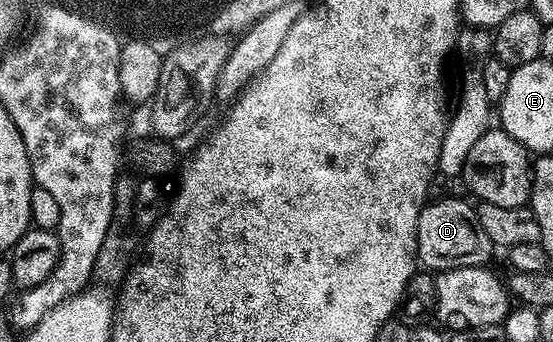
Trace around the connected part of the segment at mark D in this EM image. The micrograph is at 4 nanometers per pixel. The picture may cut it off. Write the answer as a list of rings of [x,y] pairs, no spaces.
[[[463,198],[446,199],[432,199],[424,204],[417,218],[418,263],[435,274],[458,268],[484,267],[491,256],[493,245],[489,234],[481,230],[481,222],[477,222],[475,208],[467,205],[468,201]]]

